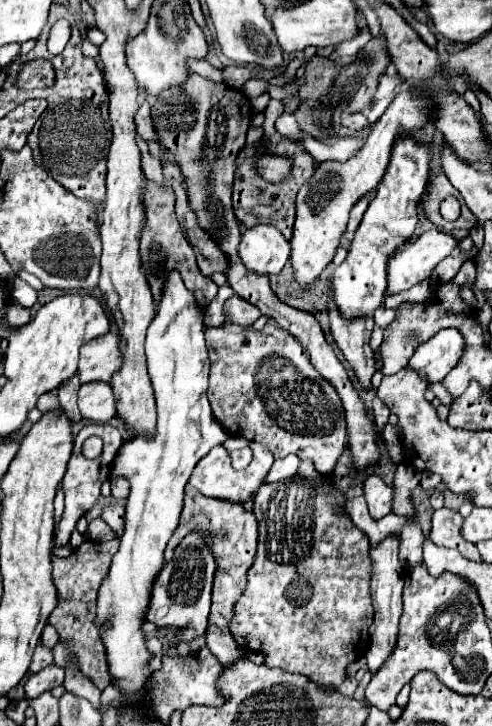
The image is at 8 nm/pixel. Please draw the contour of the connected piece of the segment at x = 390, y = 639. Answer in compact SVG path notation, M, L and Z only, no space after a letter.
M387 537L379 547L371 549L371 559L373 559L373 579L371 579L371 599L373 599L373 607L375 607L375 619L373 625L369 629L369 649L367 649L367 667L371 673L375 673L385 659L389 657L395 641L397 641L397 623L399 623L399 615L401 615L401 591L403 591L403 569L397 557L397 549L399 549L399 539L397 537Z

